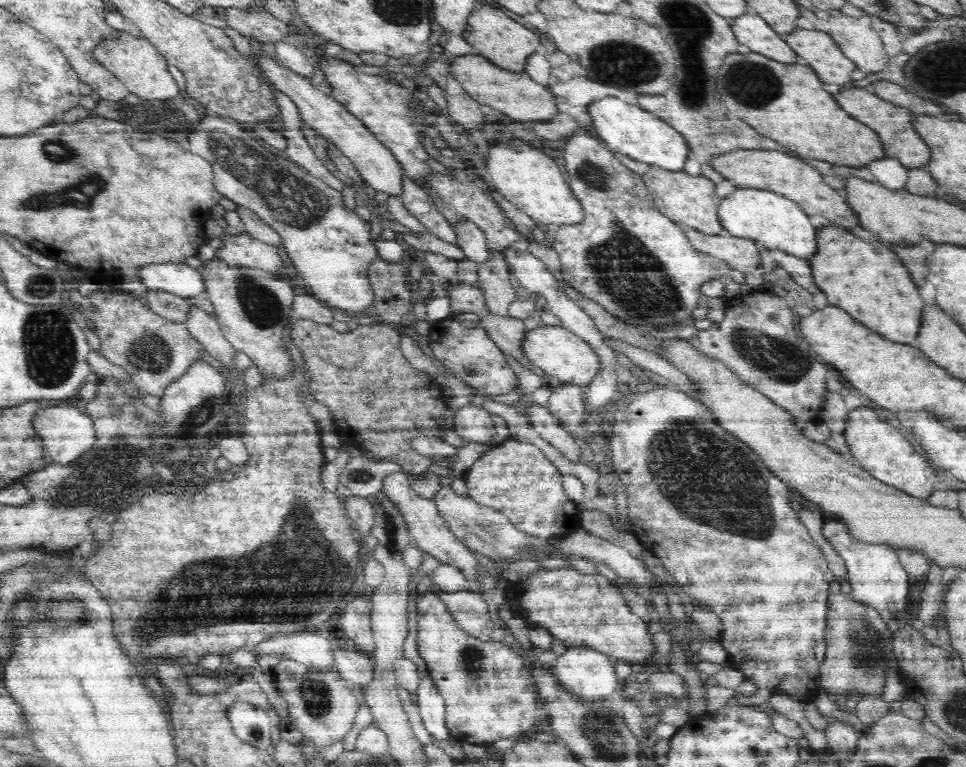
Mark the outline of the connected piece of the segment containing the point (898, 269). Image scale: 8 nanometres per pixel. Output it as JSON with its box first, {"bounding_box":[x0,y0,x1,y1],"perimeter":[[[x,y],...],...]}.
{"bounding_box":[807,223,924,344],"perimeter":[[[829,223],[816,229],[816,238],[818,252],[807,260],[814,282],[822,292],[828,294],[828,302],[844,308],[854,320],[860,320],[860,324],[872,328],[886,340],[912,344],[923,322],[920,310],[924,308],[924,300],[896,254],[884,248],[880,242],[860,240],[847,229]]]}

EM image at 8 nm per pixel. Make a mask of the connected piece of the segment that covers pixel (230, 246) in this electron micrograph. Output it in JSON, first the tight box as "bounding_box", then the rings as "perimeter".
{"bounding_box":[215,232,291,277],"perimeter":[[[247,232],[233,238],[226,238],[225,242],[222,248],[216,250],[215,255],[232,268],[240,268],[240,266],[260,268],[282,277],[291,274],[280,259],[278,247],[253,239]]]}

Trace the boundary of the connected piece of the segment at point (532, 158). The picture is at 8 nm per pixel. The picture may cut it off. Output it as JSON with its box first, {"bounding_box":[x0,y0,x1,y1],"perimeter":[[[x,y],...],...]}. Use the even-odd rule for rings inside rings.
{"bounding_box":[487,140,584,229],"perimeter":[[[509,140],[492,146],[487,159],[487,171],[494,180],[493,186],[508,202],[532,217],[540,227],[545,229],[547,224],[580,224],[584,220],[580,201],[572,194],[572,189],[564,181],[564,175],[554,163],[554,159],[548,158],[540,150],[520,140]]]}

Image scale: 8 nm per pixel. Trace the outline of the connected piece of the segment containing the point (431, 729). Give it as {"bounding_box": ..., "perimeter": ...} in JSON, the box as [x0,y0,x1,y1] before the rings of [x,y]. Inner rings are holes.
{"bounding_box":[416,671,451,740],"perimeter":[[[424,671],[416,689],[417,706],[425,728],[436,740],[446,740],[451,736],[445,723],[445,700],[436,688],[429,673]]]}

